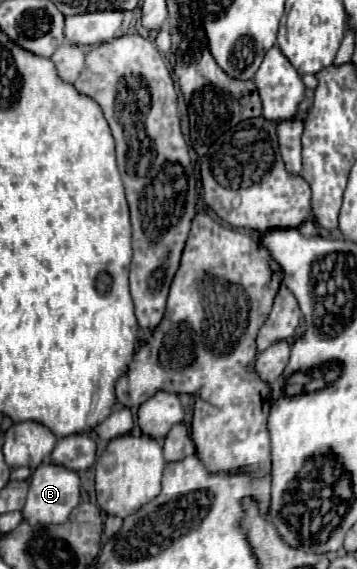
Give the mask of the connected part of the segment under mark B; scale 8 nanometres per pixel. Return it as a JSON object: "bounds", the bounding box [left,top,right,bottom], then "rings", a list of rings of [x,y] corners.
{"bounds":[22,461,80,523],"rings":[[[44,461],[34,469],[30,477],[30,489],[28,489],[28,497],[26,497],[22,515],[28,523],[66,523],[70,511],[78,505],[78,499],[80,499],[78,473],[62,465]]]}

